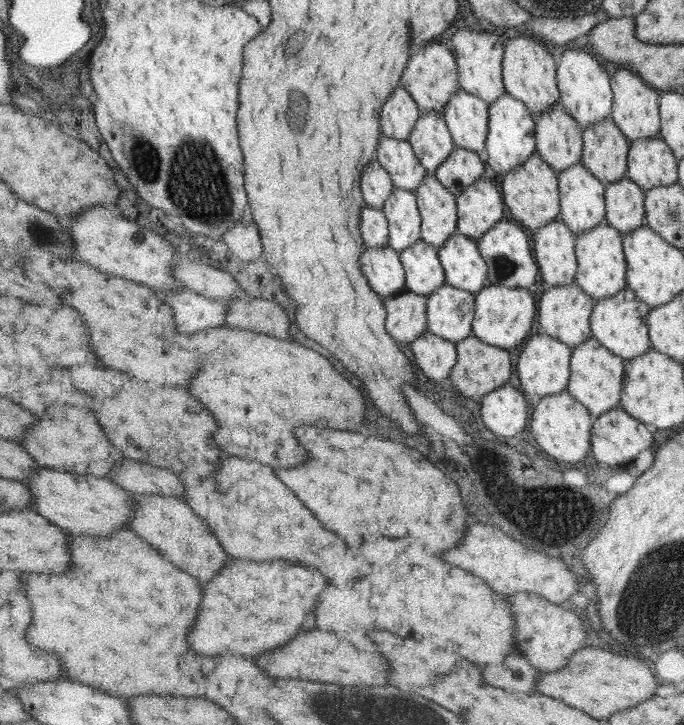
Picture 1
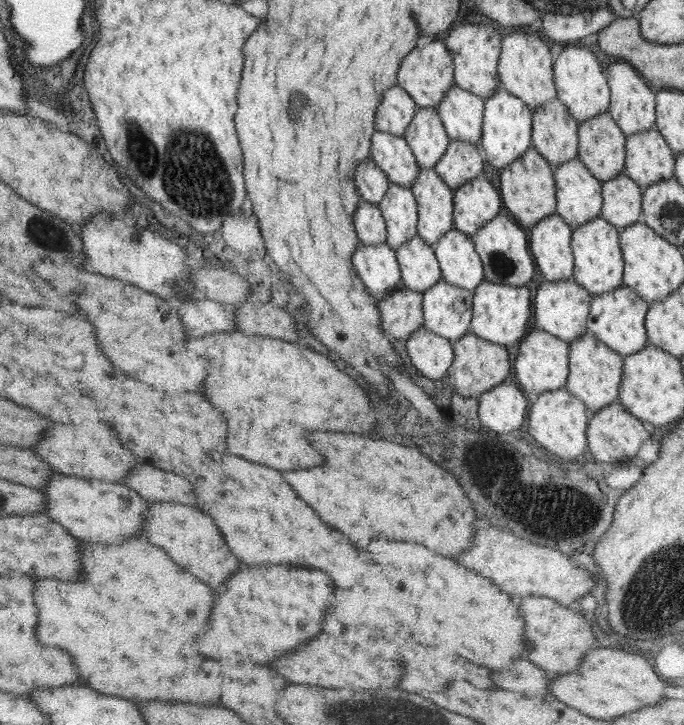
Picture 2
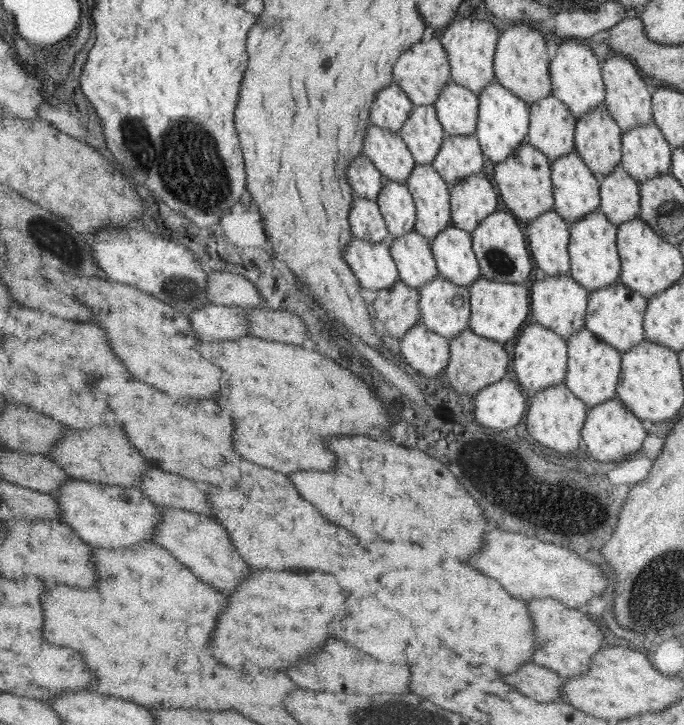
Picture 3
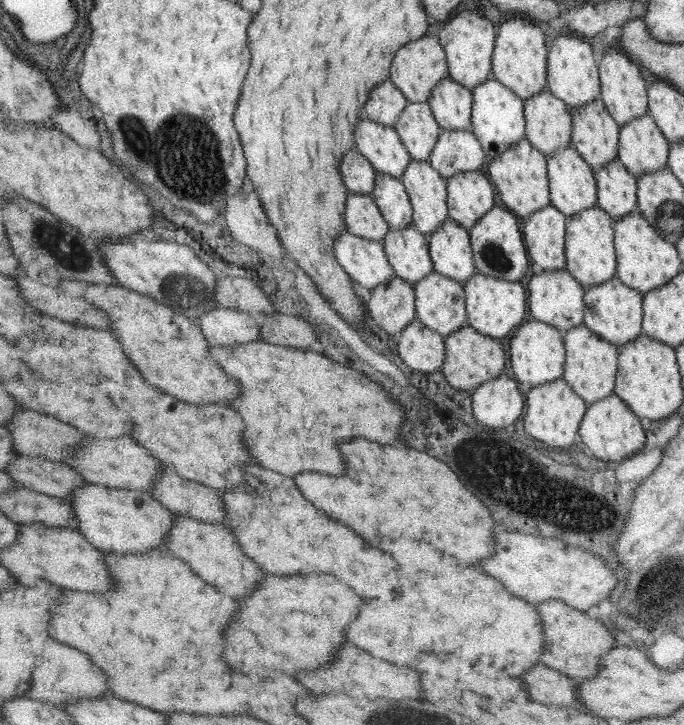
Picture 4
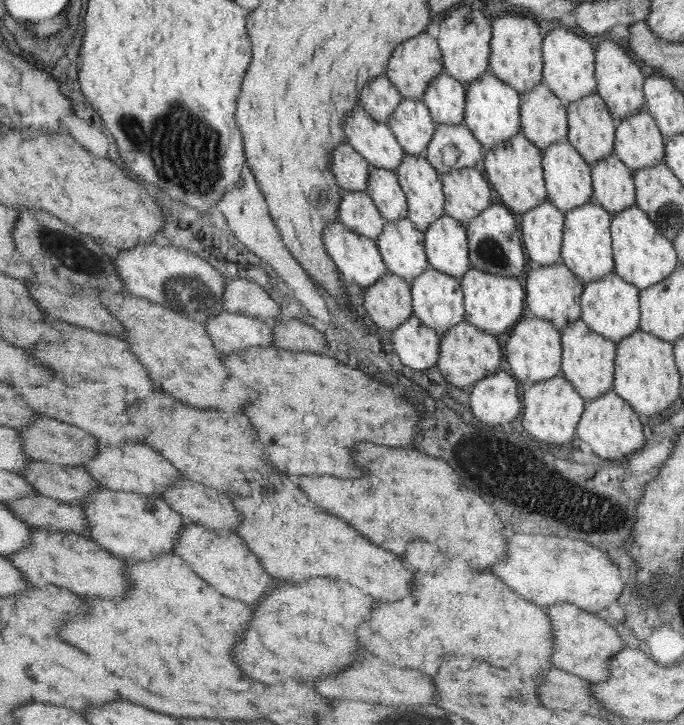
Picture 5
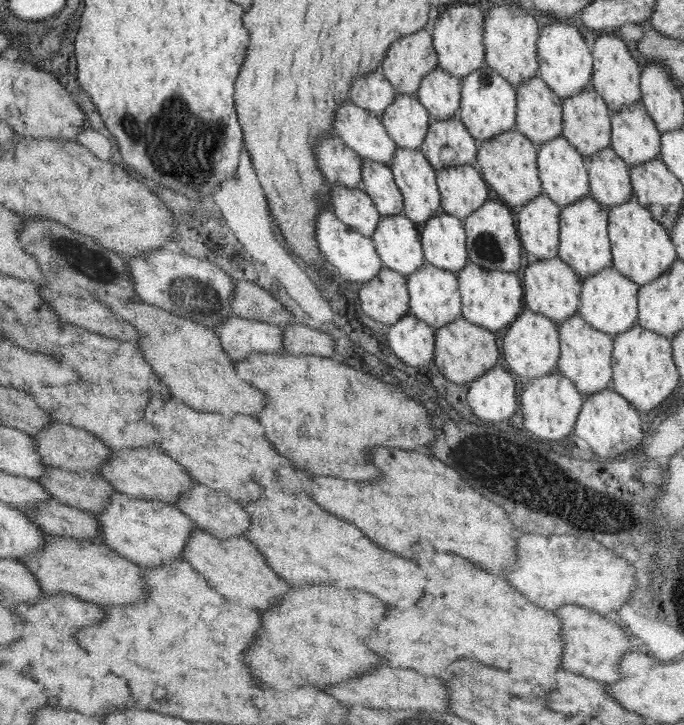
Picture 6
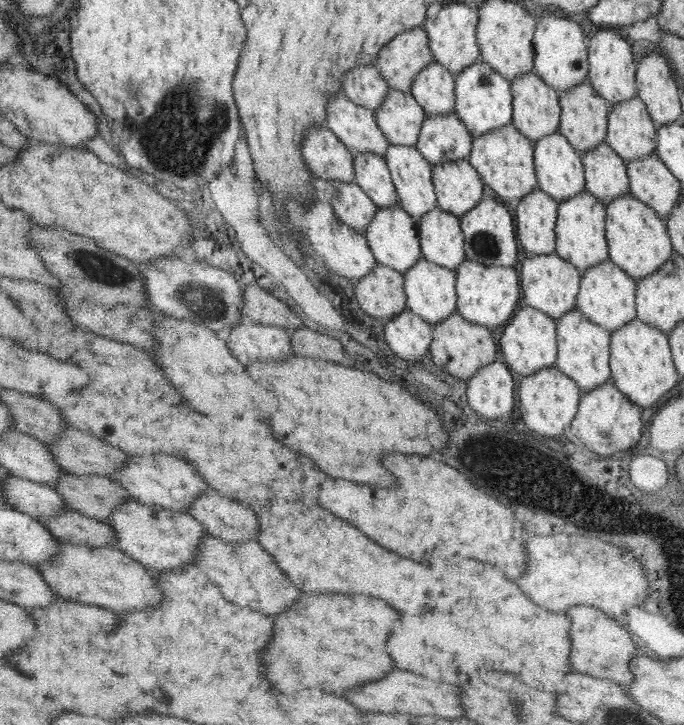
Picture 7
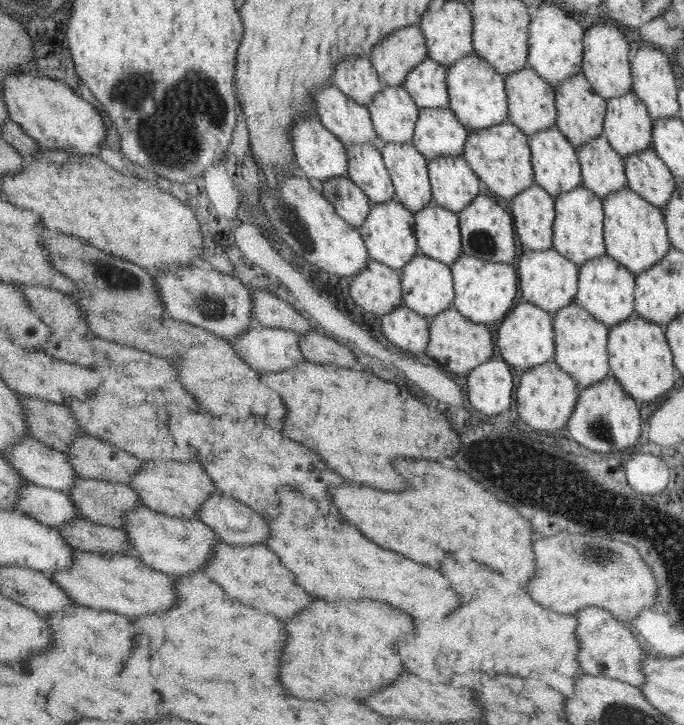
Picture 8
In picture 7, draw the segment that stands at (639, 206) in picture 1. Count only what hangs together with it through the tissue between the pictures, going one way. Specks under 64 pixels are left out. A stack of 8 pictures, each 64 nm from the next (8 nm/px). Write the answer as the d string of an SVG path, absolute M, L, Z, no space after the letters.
M598 144L584 152L587 190L605 203L631 192L628 190L626 164L611 145Z

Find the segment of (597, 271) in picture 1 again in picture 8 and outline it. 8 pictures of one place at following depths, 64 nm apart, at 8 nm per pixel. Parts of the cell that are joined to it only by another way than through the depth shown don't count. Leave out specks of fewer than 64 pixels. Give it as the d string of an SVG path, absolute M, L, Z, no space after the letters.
M584 186L574 191L564 192L555 197L554 248L568 260L574 261L578 267L588 260L604 256L604 239L602 236L602 220L606 213L602 212L602 200L595 192Z

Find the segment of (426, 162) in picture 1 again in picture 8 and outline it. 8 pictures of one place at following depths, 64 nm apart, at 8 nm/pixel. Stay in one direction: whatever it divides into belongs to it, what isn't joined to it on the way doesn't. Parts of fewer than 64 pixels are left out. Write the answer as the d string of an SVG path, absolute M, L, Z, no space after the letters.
M384 86L368 106L382 143L408 143L419 122L419 105L404 86Z

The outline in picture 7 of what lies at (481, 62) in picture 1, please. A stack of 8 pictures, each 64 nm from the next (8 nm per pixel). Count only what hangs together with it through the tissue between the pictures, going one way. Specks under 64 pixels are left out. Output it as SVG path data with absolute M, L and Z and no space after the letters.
M448 2L436 8L432 17L424 25L430 40L435 62L451 72L454 76L476 64L482 58L478 41L479 12L458 2Z

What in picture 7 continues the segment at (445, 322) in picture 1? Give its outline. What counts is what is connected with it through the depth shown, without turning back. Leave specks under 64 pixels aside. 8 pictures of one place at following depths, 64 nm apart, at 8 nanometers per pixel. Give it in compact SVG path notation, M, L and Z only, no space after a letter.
M424 259L419 260L411 271L404 273L403 278L404 289L407 293L407 311L423 317L433 326L450 318L451 314L458 311L458 279L456 279L455 271Z

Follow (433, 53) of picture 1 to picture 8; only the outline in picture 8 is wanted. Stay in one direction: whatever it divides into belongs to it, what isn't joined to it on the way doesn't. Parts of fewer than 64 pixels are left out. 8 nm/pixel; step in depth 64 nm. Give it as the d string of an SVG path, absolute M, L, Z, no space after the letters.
M410 25L380 40L372 48L369 60L385 86L402 86L412 68L430 57L427 39L419 25Z

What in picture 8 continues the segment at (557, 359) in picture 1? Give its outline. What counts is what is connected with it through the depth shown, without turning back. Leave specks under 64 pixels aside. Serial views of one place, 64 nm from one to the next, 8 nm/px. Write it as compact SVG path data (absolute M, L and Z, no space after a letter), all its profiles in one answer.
M522 301L521 304L512 308L506 319L502 320L496 344L504 360L517 368L519 373L530 371L531 368L539 367L540 364L554 361L555 330L552 330L554 327L552 316L546 310Z

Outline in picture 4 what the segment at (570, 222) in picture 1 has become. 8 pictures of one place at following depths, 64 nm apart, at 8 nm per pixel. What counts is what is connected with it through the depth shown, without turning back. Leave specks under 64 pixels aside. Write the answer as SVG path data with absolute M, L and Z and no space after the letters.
M568 146L548 155L552 205L569 218L596 204L596 180L583 156Z

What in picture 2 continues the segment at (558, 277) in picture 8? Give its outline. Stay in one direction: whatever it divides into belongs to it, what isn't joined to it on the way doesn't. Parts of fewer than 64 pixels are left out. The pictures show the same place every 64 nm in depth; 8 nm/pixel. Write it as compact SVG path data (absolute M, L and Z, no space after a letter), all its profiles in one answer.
M573 278L566 281L547 282L543 281L533 298L533 322L539 327L556 336L559 340L567 341L568 344L579 340L587 335L587 320L591 314L591 304L594 296L582 285L578 285Z

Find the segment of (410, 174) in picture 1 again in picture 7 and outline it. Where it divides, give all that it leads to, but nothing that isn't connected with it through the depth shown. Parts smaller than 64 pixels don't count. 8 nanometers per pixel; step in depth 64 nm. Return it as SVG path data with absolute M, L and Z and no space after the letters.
M342 93L328 100L326 125L354 153L374 152L386 158L391 141L379 127L372 109L357 105Z

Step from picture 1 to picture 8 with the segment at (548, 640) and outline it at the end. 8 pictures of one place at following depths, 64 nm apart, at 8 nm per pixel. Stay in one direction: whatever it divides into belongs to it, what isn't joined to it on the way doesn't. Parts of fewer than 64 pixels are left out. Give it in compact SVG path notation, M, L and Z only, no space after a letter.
M584 607L574 615L579 617L577 628L577 635L581 641L579 662L584 673L594 677L618 678L635 687L647 682L643 670L642 648L628 630L626 622L624 624L618 622L614 613L600 607Z

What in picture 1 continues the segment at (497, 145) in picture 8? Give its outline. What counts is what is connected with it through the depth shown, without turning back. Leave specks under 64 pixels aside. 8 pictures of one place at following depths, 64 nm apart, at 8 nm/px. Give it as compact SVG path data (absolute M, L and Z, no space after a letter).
M538 153L532 155L526 163L516 167L514 171L506 172L502 182L504 200L507 201L514 220L533 232L554 222L560 214L562 203L560 200L562 193L558 192L558 181L556 172Z

